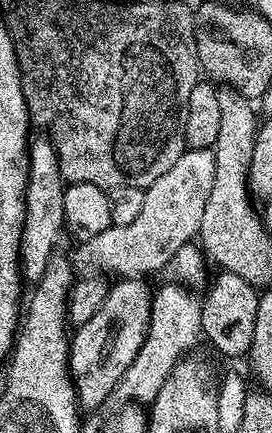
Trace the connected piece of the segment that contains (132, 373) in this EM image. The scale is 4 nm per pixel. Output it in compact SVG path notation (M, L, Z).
M171 282L153 293L151 318L148 321L146 340L143 341L139 354L126 370L123 380L117 386L117 393L136 402L151 401L161 390L174 366L184 355L191 353L201 341L201 299L186 286Z

